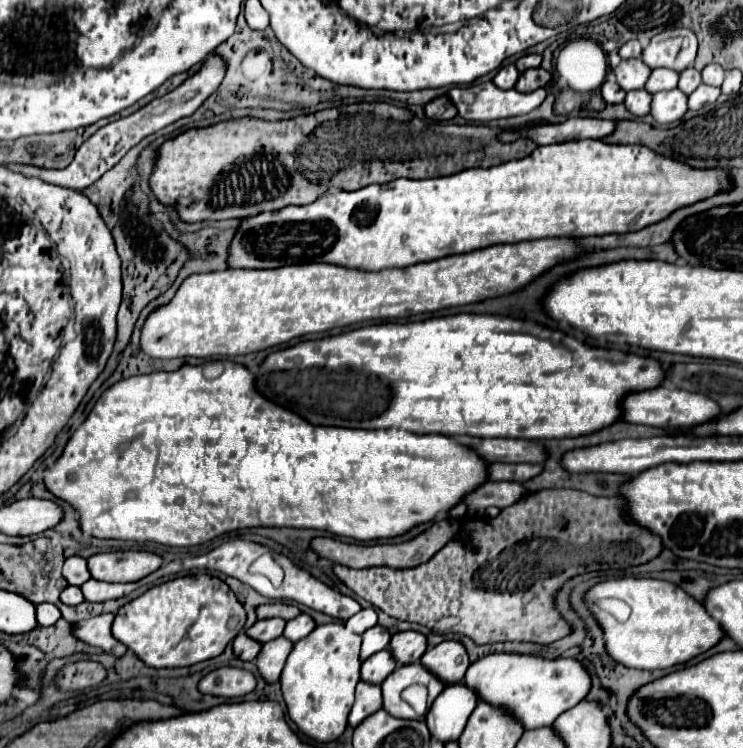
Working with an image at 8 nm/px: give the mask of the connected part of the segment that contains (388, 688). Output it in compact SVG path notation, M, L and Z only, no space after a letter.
M421 663L401 665L381 685L383 709L389 715L399 717L399 719L419 719L417 713L413 711L413 707L409 703L401 701L401 691L415 683L421 683L429 689L429 703L433 703L435 697L443 691L443 683L439 683L439 679L435 679L435 675L431 675Z

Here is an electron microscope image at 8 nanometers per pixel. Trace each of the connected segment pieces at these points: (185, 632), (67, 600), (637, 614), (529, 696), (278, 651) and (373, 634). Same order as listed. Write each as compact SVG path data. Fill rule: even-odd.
M185 575L167 583L151 587L141 597L123 605L113 621L113 637L131 649L149 667L187 667L199 661L217 657L235 639L237 631L245 625L245 609L235 593L219 577L211 575Z
M67 587L67 589L61 593L61 601L63 601L65 605L79 605L79 603L85 601L85 597L83 597L83 593L81 593L79 587Z
M623 577L601 581L585 593L585 603L603 631L605 651L625 667L667 669L711 649L723 637L723 631L719 631L719 625L703 611L699 601L689 597L677 585L661 579ZM603 599L627 603L631 609L629 618L622 621L611 615L599 604Z
M495 653L469 665L463 683L473 689L479 701L491 707L503 707L525 731L549 727L557 715L583 701L591 687L591 677L575 659L541 659L535 655Z
M279 637L275 641L269 641L269 643L265 643L261 647L255 663L257 663L257 669L259 669L261 677L267 683L279 681L281 669L285 665L285 659L291 653L291 649L293 649L293 643L289 639L285 639L285 637Z
M375 625L363 633L363 645L361 645L361 661L369 659L373 653L383 651L389 647L389 631L381 625Z

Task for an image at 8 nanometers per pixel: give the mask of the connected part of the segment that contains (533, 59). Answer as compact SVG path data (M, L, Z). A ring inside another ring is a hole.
M523 55L523 57L519 57L517 59L517 69L523 73L523 71L527 71L527 69L533 69L533 67L539 67L539 63L541 63L541 55Z

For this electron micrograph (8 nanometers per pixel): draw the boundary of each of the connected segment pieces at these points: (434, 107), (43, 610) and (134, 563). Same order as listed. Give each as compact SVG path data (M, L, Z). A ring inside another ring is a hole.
M443 95L443 97L437 97L425 105L425 115L435 121L447 121L457 115L457 109L451 103L451 99L447 95Z
M39 603L37 605L37 621L39 621L39 625L43 625L43 627L55 625L59 621L59 617L61 617L61 611L55 605L51 605L51 603Z
M149 551L99 553L87 559L89 571L97 581L131 583L147 577L161 567L161 557Z

